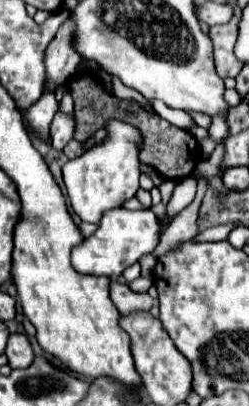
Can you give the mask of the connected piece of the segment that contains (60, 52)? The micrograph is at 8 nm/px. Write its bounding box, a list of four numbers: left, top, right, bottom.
[45,21,81,91]

